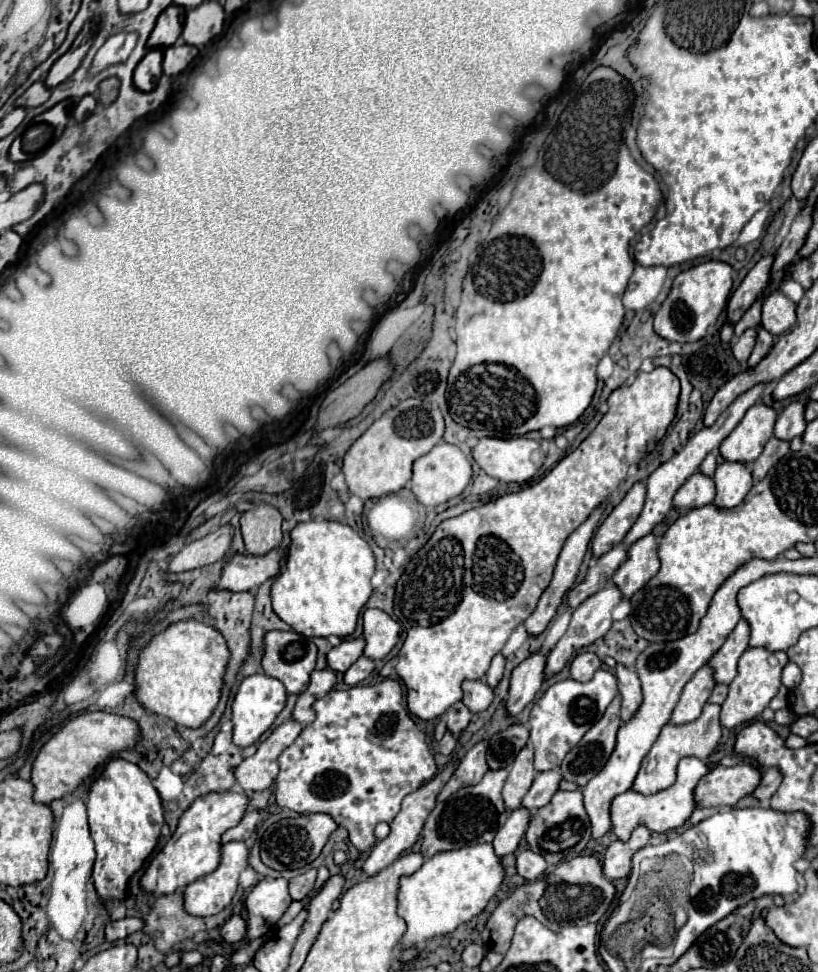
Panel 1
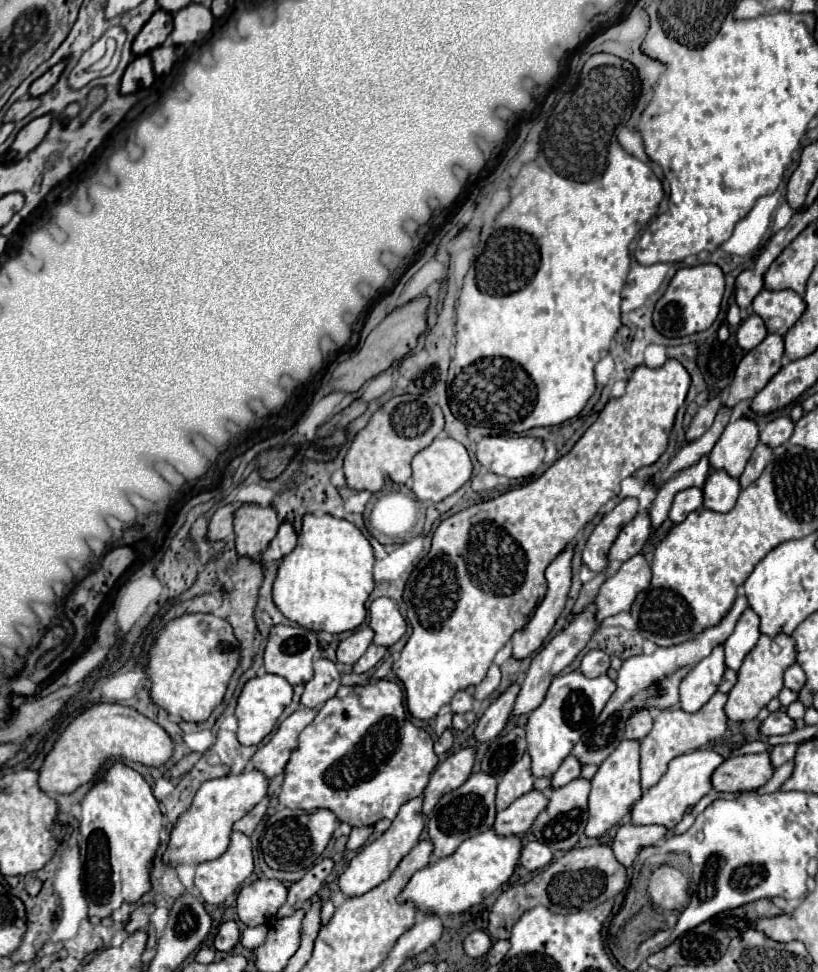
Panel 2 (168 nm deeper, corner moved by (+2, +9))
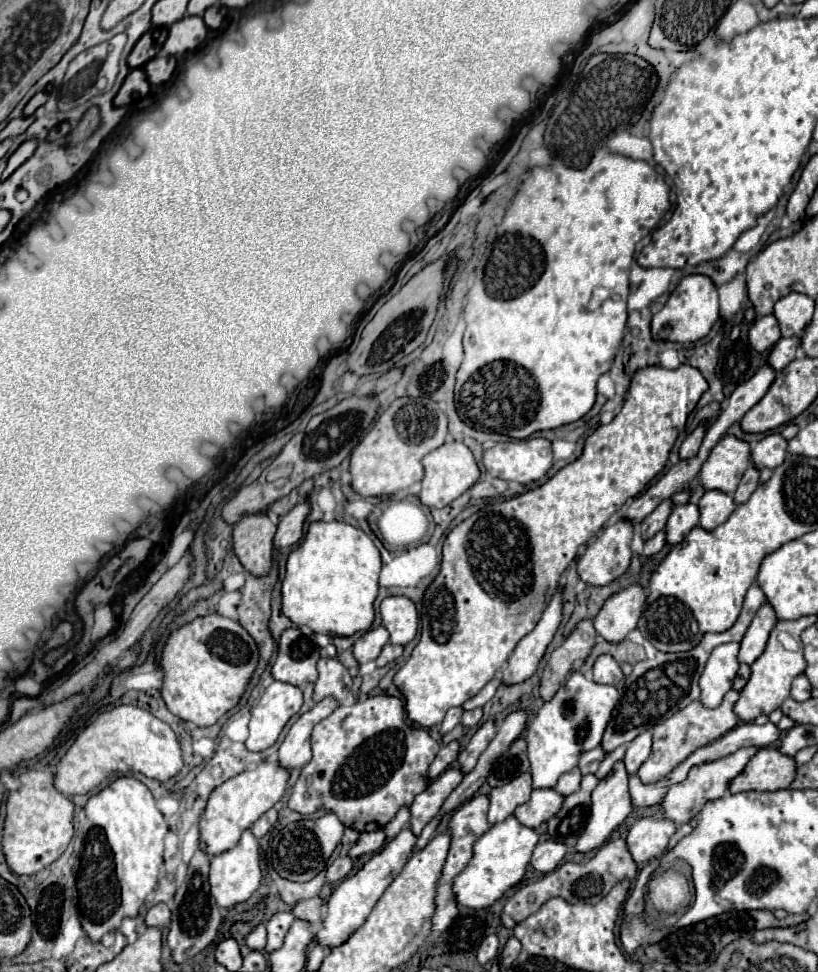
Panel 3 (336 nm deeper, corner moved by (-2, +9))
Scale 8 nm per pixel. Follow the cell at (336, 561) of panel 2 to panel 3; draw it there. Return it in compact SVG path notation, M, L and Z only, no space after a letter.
M311 522L303 542L291 550L287 558L287 572L283 578L283 612L295 626L309 626L313 632L329 636L351 636L359 630L369 630L375 618L373 602L379 590L381 556L373 540L359 528L345 522Z

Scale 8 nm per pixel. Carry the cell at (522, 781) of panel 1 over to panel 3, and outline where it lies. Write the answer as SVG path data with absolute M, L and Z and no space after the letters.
M523 772L521 776L513 778L509 784L503 784L501 788L493 788L489 794L489 802L491 802L489 822L495 824L495 822L503 822L505 818L509 818L515 806L529 800L531 792L533 792L533 786L531 786L529 772Z

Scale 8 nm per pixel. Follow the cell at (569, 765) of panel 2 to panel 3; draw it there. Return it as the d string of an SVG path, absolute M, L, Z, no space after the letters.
M601 748L583 752L583 754L581 754L581 760L579 760L579 770L581 770L581 774L595 774L597 768L599 768L599 762L603 760L603 756L605 756L605 754L603 754Z

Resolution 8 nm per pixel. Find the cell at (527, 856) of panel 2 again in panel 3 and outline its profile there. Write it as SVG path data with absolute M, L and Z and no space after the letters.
M553 840L539 842L533 852L531 866L539 872L551 872L563 862L565 852L567 852L567 846L561 842L553 842Z

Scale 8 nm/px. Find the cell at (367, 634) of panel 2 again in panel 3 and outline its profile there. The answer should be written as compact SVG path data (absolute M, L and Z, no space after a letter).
M379 626L379 628L373 628L373 630L367 630L355 644L353 644L353 656L359 664L363 662L369 662L369 660L375 660L381 652L381 648L389 642L389 632Z

